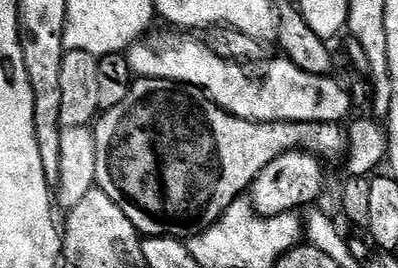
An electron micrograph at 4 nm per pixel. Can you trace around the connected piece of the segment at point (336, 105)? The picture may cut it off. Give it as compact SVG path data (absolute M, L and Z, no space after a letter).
M173 33L177 35L161 35L158 39L149 39L150 37L142 38L140 41L132 44L127 52L127 58L134 76L143 79L166 79L172 83L178 85L188 85L201 92L205 98L210 99L212 103L217 104L218 107L222 107L227 113L231 113L235 117L243 117L244 119L250 119L256 123L341 123L342 121L350 118L349 111L354 110L353 102L349 96L348 90L344 86L341 87L333 80L333 77L329 75L312 75L307 73L303 69L299 69L299 65L295 65L291 60L284 57L274 57L268 61L262 61L259 63L250 63L248 65L243 63L237 63L234 59L224 59L219 57L211 50L208 42L202 41L201 43L197 39L184 39L184 34Z

